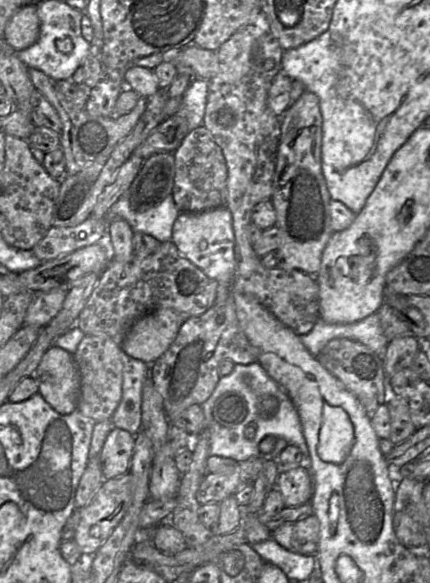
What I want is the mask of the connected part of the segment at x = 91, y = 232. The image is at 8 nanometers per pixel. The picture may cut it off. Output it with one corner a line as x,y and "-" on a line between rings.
89,216
74,227
51,226
44,237
31,249
42,262
67,255
100,241
107,231
105,217

